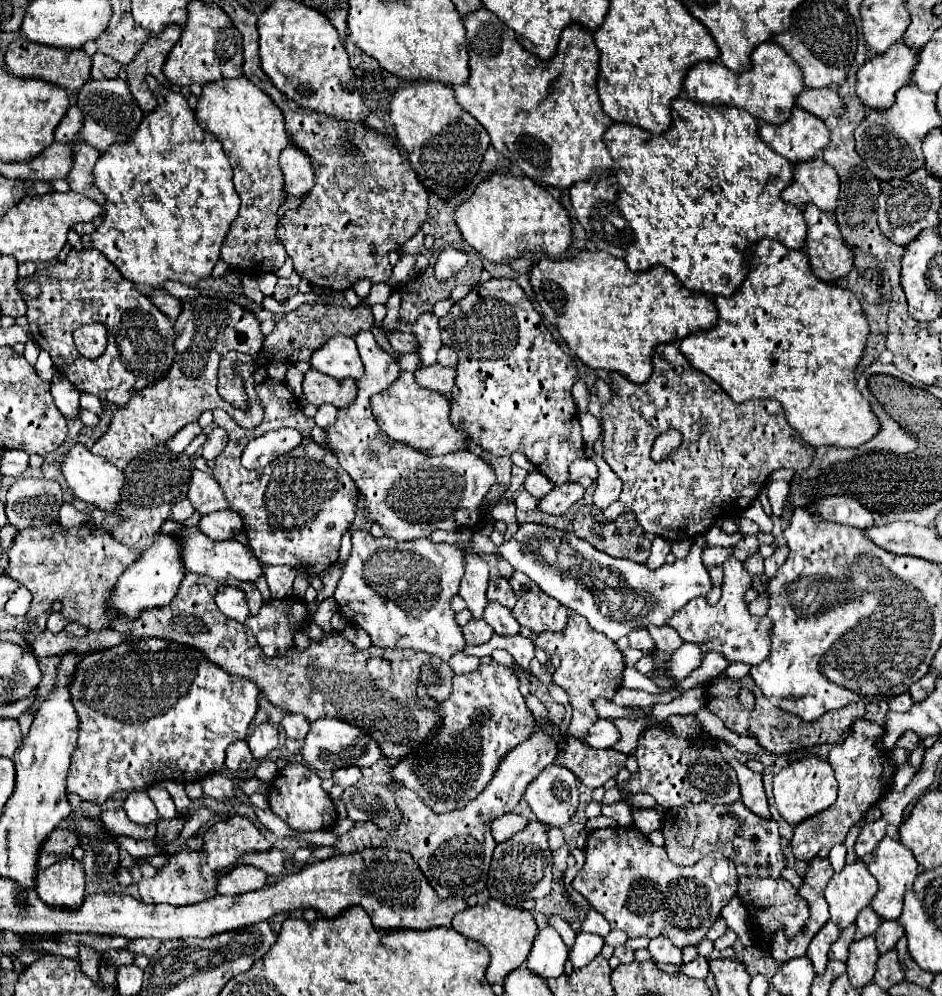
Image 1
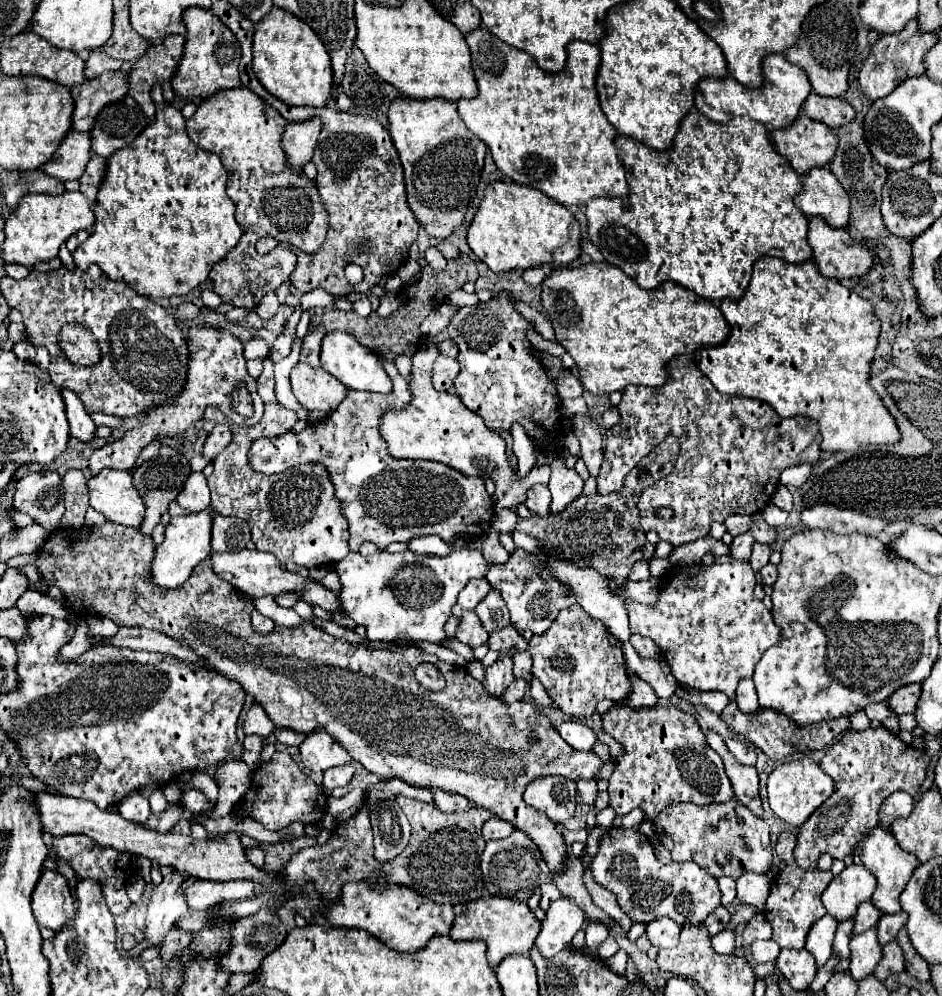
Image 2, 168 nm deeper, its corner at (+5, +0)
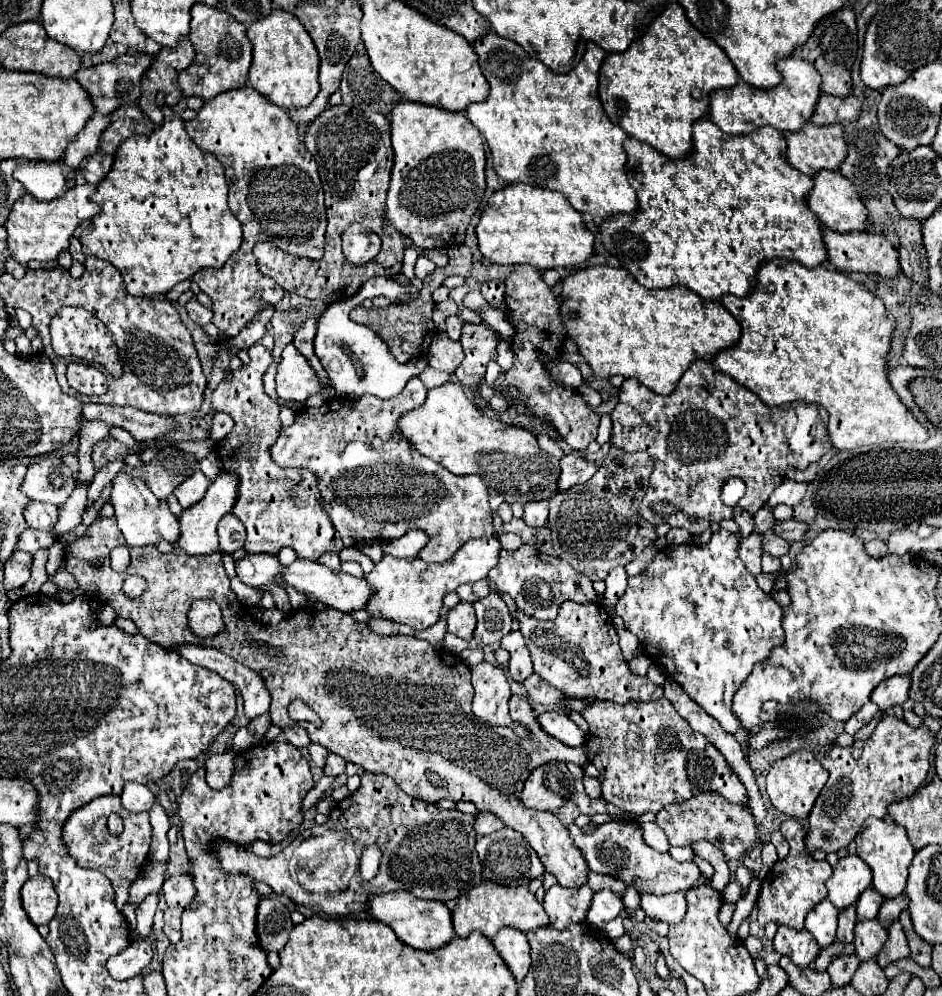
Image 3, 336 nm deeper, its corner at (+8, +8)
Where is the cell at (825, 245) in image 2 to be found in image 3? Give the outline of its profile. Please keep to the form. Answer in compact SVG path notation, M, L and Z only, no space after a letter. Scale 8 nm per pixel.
M824 228L824 244L828 248L828 260L830 264L840 272L866 272L866 274L878 274L884 278L896 278L900 274L900 260L898 260L898 248L890 244L882 234L872 232L834 232Z

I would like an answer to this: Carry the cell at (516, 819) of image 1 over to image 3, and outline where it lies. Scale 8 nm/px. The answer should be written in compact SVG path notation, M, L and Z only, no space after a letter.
M480 812L476 816L476 822L474 822L474 830L478 836L486 836L486 834L492 834L492 832L498 832L504 828L504 822L500 818L496 818L494 814L488 814L488 812Z

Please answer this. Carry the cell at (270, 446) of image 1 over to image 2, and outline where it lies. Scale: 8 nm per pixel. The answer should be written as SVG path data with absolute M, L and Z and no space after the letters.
M379 356L379 362L383 364L383 368L393 380L391 394L349 390L345 400L337 406L335 412L331 412L321 422L309 424L303 432L299 434L285 432L283 436L255 440L255 444L251 444L249 448L249 466L255 468L255 472L275 474L303 462L321 462L333 480L335 496L339 498L341 510L349 522L351 552L357 552L365 540L373 542L377 548L383 550L391 542L407 542L407 538L419 538L427 534L437 534L445 542L453 538L479 538L491 528L491 518L493 518L493 500L487 494L481 476L463 476L461 472L455 472L455 468L431 460L393 460L389 456L387 444L379 434L379 410L407 406L411 396L407 390L407 382L399 374L395 364L385 360L383 356Z

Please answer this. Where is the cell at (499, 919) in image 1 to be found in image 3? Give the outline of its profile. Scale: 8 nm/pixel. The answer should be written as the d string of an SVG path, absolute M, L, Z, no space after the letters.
M488 880L458 898L456 910L452 912L452 920L454 920L454 930L460 938L470 936L470 932L474 930L480 930L486 938L492 938L504 926L512 926L524 932L542 928L548 924L548 914L544 912L542 904L536 900L536 896L526 886L508 888L508 886L500 886Z

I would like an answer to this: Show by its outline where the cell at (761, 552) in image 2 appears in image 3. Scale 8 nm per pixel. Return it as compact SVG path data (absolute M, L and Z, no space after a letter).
M772 530L764 532L764 552L772 554L772 556L784 556L784 554L788 554L788 550L790 550L788 540L776 536Z

